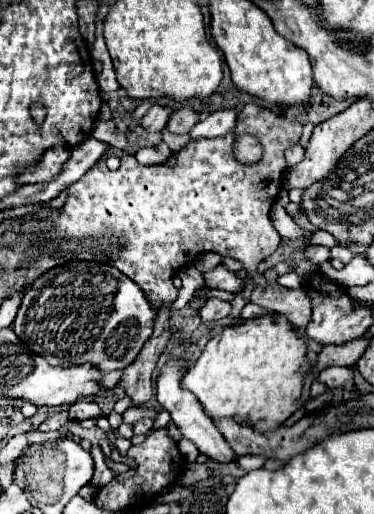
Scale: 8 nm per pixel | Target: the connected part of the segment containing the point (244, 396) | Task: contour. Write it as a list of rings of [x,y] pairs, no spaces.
[[[272,314],[264,318],[252,318],[244,320],[238,326],[228,326],[220,334],[212,336],[200,354],[200,358],[188,368],[188,372],[182,378],[182,388],[190,390],[198,402],[202,404],[204,412],[214,420],[222,418],[246,418],[252,428],[258,432],[270,432],[276,430],[280,424],[284,424],[302,404],[304,398],[304,386],[310,378],[310,362],[306,360],[306,344],[294,334],[292,324],[282,314]]]

